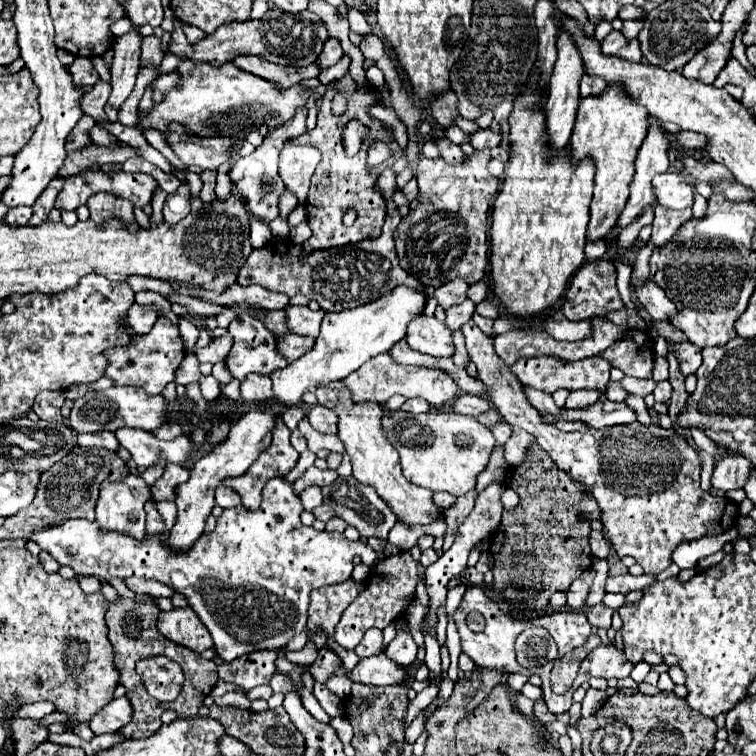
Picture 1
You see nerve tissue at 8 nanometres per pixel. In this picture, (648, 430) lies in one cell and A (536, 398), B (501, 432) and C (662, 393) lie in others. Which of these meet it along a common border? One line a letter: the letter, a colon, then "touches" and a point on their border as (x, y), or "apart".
A: touches (529, 401)
B: touches (506, 422)
C: apart

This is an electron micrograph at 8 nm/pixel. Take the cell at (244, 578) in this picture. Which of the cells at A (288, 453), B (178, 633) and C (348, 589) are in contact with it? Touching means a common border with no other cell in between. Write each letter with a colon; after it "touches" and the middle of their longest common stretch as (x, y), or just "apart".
A: touches (265, 484)
B: touches (202, 623)
C: touches (310, 594)

